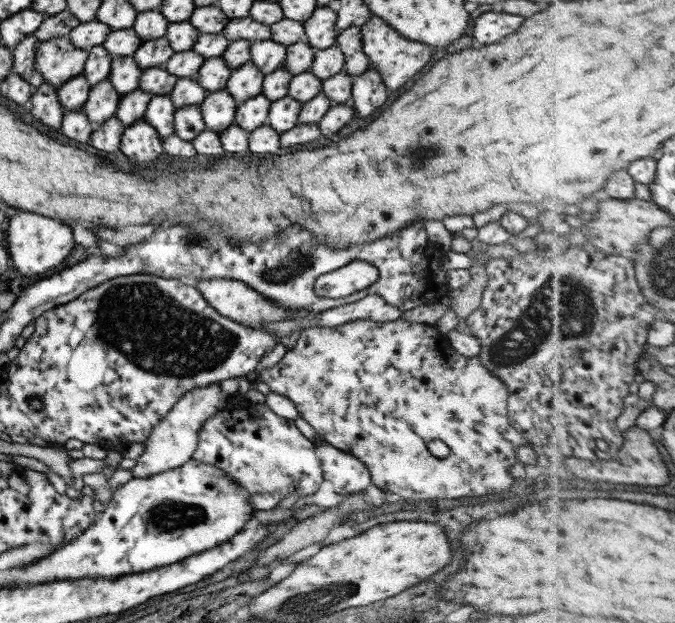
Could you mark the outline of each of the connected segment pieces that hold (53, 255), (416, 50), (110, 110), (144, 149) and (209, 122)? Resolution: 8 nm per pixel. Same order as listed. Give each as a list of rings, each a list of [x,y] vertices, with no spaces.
[[[19,212],[9,218],[8,227],[3,232],[5,252],[11,258],[11,264],[23,276],[43,276],[53,268],[63,264],[65,256],[73,248],[73,238],[69,226],[63,226],[51,218],[43,218],[31,212]]]
[[[370,16],[368,20],[360,27],[361,51],[369,59],[371,68],[377,70],[382,84],[389,92],[397,90],[411,78],[415,76],[423,65],[429,60],[433,48],[427,47],[419,42],[406,40],[399,33],[390,28],[383,20],[378,17]]]
[[[107,79],[89,88],[82,112],[93,129],[101,126],[109,116],[114,116],[119,97]]]
[[[139,118],[123,129],[120,136],[120,151],[129,159],[133,170],[147,168],[155,164],[157,157],[164,152],[162,140],[157,130]]]
[[[226,89],[207,93],[201,101],[199,112],[207,130],[220,133],[234,124],[237,103]]]

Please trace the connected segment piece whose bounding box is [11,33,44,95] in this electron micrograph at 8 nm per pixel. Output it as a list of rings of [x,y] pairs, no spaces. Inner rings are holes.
[[[33,33],[27,34],[21,42],[11,48],[12,72],[29,84],[31,95],[37,88],[41,87],[41,84],[44,84],[43,76],[39,72],[35,72],[35,68],[33,68],[35,50],[37,48],[36,39]]]

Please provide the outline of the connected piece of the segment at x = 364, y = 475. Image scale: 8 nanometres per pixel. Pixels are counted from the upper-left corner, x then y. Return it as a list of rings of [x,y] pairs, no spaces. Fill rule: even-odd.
[[[320,437],[313,440],[322,479],[331,482],[335,493],[348,495],[365,490],[370,483],[367,467],[359,459],[343,452]]]

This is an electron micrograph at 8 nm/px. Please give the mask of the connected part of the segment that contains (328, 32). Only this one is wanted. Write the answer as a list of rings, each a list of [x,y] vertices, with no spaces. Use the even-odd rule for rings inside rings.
[[[327,6],[316,7],[302,23],[305,43],[315,51],[326,50],[336,42],[336,13]]]

